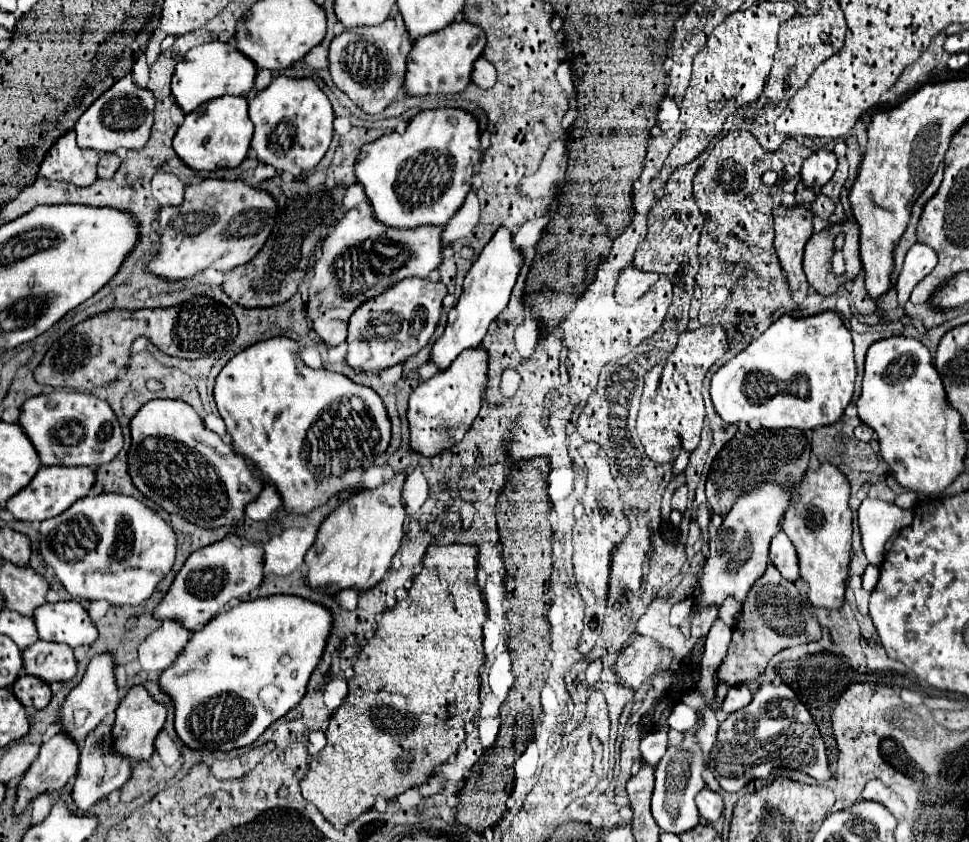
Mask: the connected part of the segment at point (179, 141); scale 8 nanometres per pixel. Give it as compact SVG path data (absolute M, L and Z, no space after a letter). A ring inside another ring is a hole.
M225 95L199 105L199 109L185 115L183 125L173 137L173 149L179 159L193 171L233 169L243 163L253 137L253 123L247 115L247 99Z

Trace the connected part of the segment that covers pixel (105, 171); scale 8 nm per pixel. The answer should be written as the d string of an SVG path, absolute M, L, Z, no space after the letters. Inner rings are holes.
M101 153L101 159L99 159L99 177L101 179L111 179L115 175L115 171L119 169L119 165L121 165L119 155L115 155L115 153Z

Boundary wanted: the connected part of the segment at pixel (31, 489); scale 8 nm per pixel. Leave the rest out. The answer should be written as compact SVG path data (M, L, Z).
M41 467L33 481L21 489L17 495L13 495L5 509L13 513L19 521L45 521L51 517L61 515L65 509L69 509L77 499L85 497L89 489L95 483L93 469L71 469L71 467Z

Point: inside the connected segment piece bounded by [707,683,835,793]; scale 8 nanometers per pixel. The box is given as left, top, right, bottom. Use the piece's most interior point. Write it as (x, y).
(775, 730)

